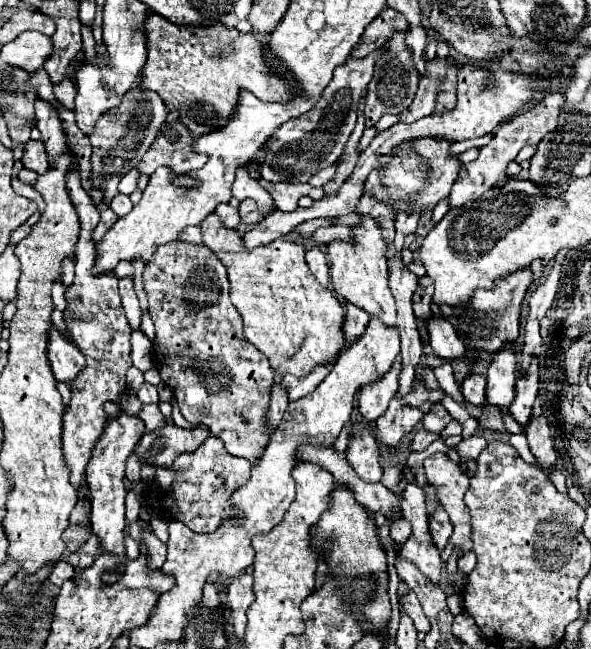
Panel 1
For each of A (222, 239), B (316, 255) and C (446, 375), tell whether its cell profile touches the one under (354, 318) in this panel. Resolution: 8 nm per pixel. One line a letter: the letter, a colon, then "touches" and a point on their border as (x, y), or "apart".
A: touches (342, 325)
B: apart
C: apart

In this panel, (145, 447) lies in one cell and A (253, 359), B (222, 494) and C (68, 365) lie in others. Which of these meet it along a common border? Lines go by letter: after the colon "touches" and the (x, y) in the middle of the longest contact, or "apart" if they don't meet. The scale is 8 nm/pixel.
A: touches (204, 425)
B: touches (188, 452)
C: apart

